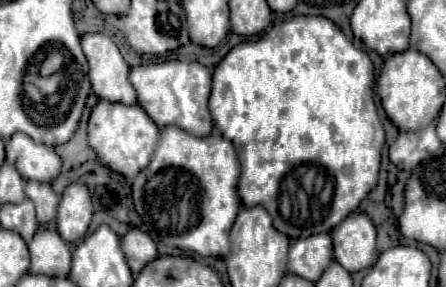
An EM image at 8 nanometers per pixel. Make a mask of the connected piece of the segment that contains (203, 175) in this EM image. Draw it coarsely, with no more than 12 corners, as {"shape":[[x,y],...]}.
{"shape":[[166,126],[132,182],[166,246],[226,258],[240,162]]}

